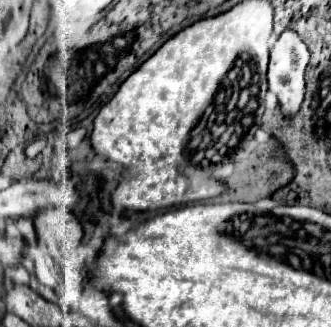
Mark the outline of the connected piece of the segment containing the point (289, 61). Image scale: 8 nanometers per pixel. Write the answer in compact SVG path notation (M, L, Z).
M287 28L271 48L271 62L267 72L269 88L277 96L277 102L287 116L293 116L297 106L303 102L307 62L307 46L295 30Z

